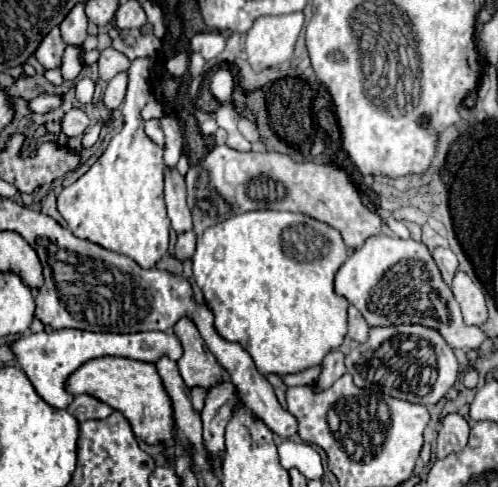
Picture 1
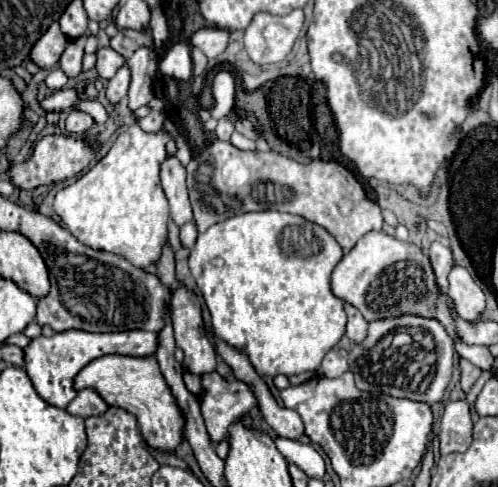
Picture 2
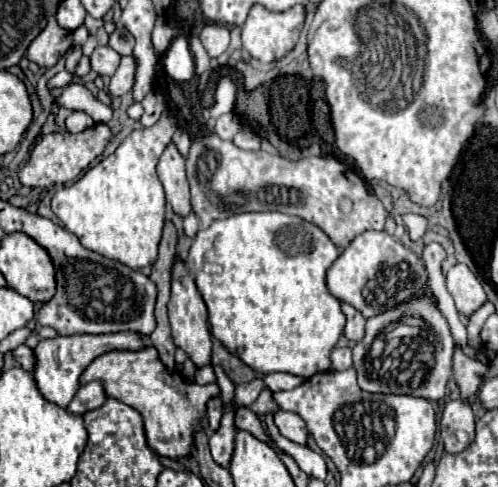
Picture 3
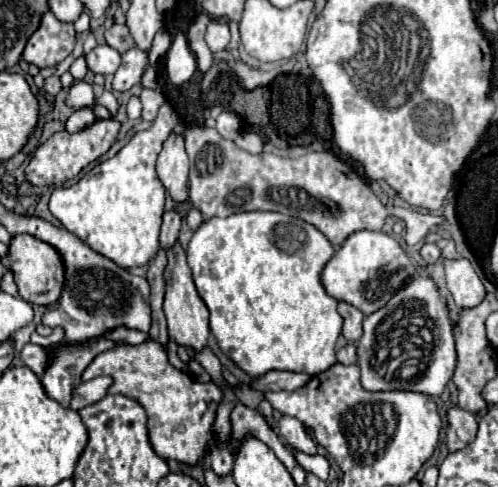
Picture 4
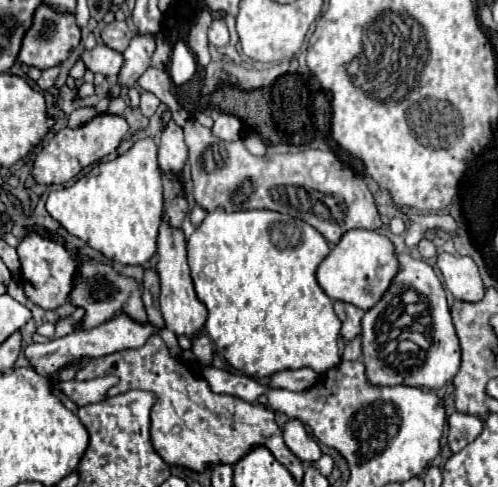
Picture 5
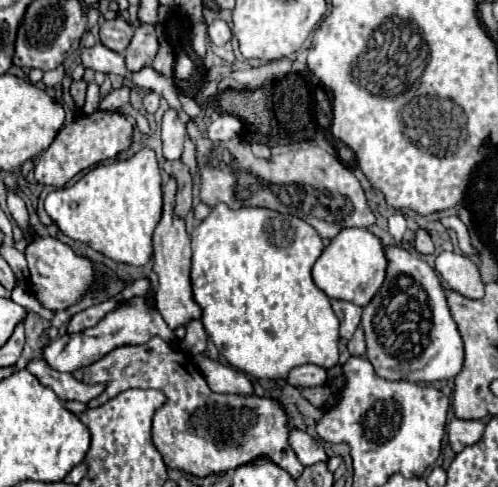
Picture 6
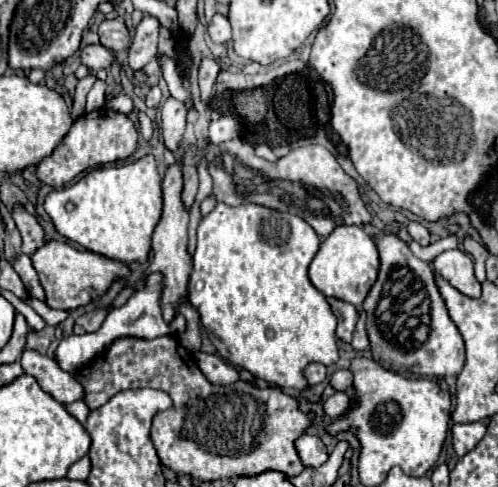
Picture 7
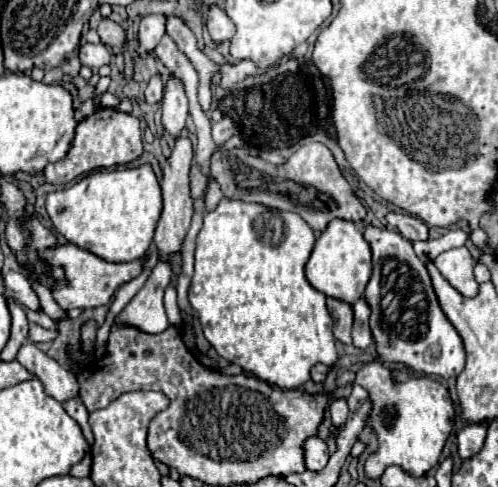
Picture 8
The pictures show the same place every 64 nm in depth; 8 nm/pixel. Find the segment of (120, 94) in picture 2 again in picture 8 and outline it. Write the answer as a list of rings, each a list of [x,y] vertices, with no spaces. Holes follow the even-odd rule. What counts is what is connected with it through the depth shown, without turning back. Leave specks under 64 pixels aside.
[[[150,14],[144,16],[138,30],[138,42],[142,48],[138,48],[140,54],[148,54],[154,50],[154,46],[162,40],[166,34],[166,14]]]

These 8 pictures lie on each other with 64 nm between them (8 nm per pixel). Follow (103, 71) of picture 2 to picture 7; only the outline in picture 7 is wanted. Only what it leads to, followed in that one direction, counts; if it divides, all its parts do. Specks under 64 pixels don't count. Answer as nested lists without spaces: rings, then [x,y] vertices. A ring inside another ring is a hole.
[[[90,44],[90,46],[82,46],[80,48],[80,58],[82,64],[88,66],[90,70],[100,70],[100,68],[108,68],[116,58],[114,52],[104,48],[102,44]]]

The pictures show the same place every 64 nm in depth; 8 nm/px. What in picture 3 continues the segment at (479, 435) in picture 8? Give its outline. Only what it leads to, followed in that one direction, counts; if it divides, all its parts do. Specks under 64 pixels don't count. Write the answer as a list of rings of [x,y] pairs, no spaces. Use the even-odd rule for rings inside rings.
[[[462,400],[448,402],[440,426],[446,452],[456,454],[468,448],[474,440],[474,414],[471,405]]]

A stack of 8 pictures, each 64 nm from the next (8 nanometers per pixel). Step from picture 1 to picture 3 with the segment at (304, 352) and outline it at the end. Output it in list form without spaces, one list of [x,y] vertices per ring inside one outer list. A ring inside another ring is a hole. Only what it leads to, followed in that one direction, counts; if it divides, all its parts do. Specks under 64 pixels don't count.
[[[246,212],[246,214],[234,214],[230,218],[224,218],[224,220],[214,220],[208,228],[202,228],[198,230],[192,246],[190,246],[190,252],[188,252],[188,258],[186,258],[186,264],[196,280],[196,286],[208,306],[208,312],[210,312],[210,328],[212,328],[212,334],[214,338],[218,338],[222,342],[222,346],[238,356],[246,366],[250,366],[254,372],[258,374],[270,374],[270,372],[288,372],[288,374],[296,374],[296,376],[304,376],[304,378],[310,378],[314,376],[316,372],[324,372],[330,368],[330,352],[332,348],[336,346],[342,330],[344,330],[344,314],[340,310],[340,302],[328,292],[326,288],[326,270],[330,268],[330,264],[338,258],[338,248],[330,242],[330,238],[314,224],[298,218],[298,216],[288,216],[288,214],[282,214],[282,212]]]

